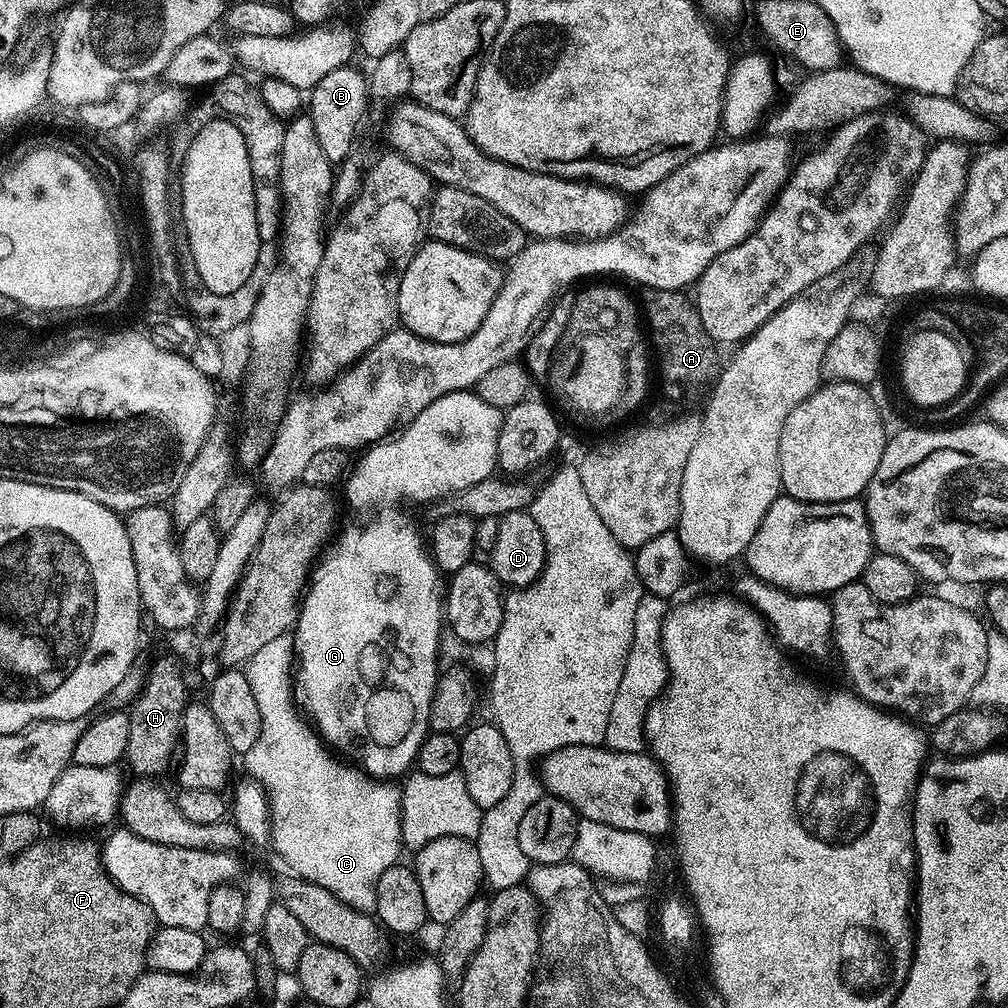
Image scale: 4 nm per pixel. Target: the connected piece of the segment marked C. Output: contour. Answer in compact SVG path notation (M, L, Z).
M287 635L266 642L258 654L249 658L246 671L250 690L258 702L258 711L262 713L262 734L258 734L258 742L254 742L252 749L243 753L242 760L248 767L247 775L259 781L267 792L272 817L271 847L276 847L277 854L296 871L293 873L299 879L330 890L330 894L354 910L372 914L376 910L378 878L401 859L401 789L394 788L390 782L375 782L363 771L340 768L336 761L328 758L329 753L310 730L308 733L305 721L294 707L294 680L290 675L293 662L294 644Z

